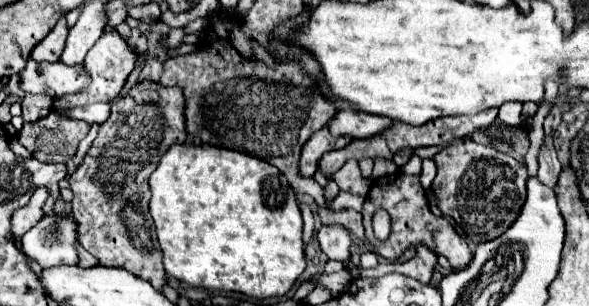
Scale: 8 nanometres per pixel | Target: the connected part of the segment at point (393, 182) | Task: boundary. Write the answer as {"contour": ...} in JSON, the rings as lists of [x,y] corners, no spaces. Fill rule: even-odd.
{"contour":[[[398,171],[398,173],[376,179],[368,191],[368,197],[366,197],[366,203],[362,209],[362,217],[364,217],[364,229],[366,229],[368,241],[376,247],[378,255],[382,255],[388,261],[400,259],[406,249],[416,247],[416,245],[426,245],[426,247],[430,247],[432,253],[444,255],[452,263],[454,269],[466,267],[466,263],[470,263],[470,259],[472,259],[472,253],[470,253],[466,241],[456,233],[456,229],[444,217],[436,217],[430,211],[428,197],[416,175],[406,175],[406,173]],[[376,209],[386,209],[390,215],[390,221],[392,221],[392,231],[386,241],[378,241],[372,233],[372,215],[376,213]]]}

